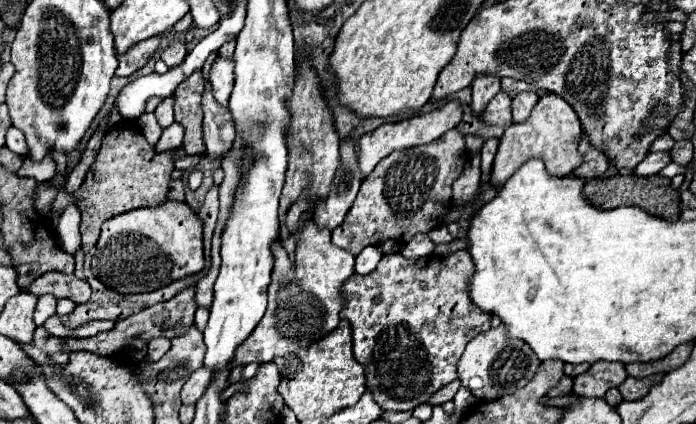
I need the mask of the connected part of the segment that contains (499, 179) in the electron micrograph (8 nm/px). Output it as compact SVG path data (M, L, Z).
M556 94L542 96L538 104L532 108L532 114L524 122L520 124L512 122L502 134L490 182L494 186L502 186L512 176L512 172L516 172L530 158L542 158L546 162L546 170L552 176L572 174L572 170L582 162L582 156L578 152L580 136L582 136L582 124L576 112L570 108L570 104Z

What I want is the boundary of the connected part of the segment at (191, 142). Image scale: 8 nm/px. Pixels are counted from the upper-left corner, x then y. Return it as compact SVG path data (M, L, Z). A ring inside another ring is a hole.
M194 72L188 80L182 80L174 92L174 116L176 122L184 128L184 150L186 154L204 154L204 140L202 140L202 92L204 92L206 78L202 72Z

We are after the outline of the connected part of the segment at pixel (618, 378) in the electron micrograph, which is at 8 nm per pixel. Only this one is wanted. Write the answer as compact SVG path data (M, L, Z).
M596 362L588 372L574 378L574 392L588 398L604 396L610 388L618 388L628 378L620 362Z

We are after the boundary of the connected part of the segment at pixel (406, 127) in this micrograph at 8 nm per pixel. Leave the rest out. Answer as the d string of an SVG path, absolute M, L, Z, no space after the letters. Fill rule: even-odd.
M450 100L450 102L446 102L444 106L440 106L440 108L432 110L432 112L426 112L426 114L420 114L420 116L412 116L412 118L406 118L406 120L400 120L400 122L388 122L388 124L382 124L380 128L376 128L376 130L364 134L360 138L360 154L358 154L362 178L366 178L374 170L374 166L382 158L386 158L390 152L406 150L406 148L412 148L412 146L434 142L442 134L446 134L448 130L456 128L460 120L462 120L462 104L456 102L456 100Z

